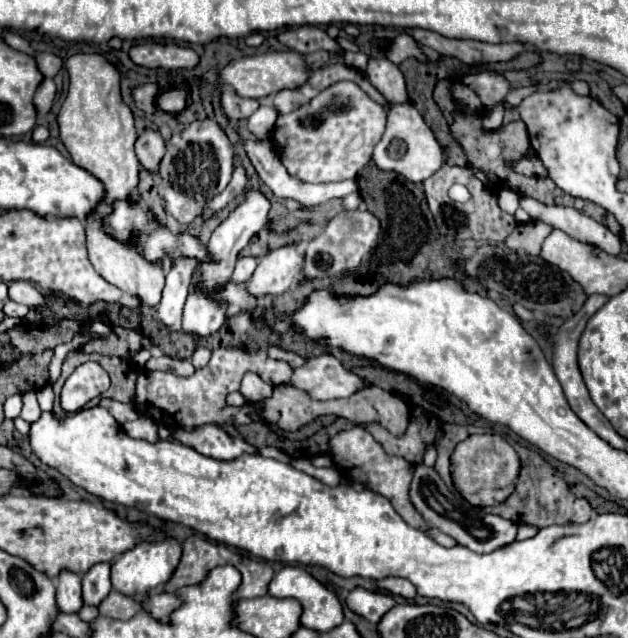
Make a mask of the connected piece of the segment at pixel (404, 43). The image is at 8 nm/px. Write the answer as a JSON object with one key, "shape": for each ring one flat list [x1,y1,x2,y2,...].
{"shape":[[398,34,394,38,394,44,388,48,386,58,392,60,394,64,400,64,402,60,406,60,408,56,416,56,416,58,426,58,422,54,422,50,416,46,416,42,408,36,408,34]]}

